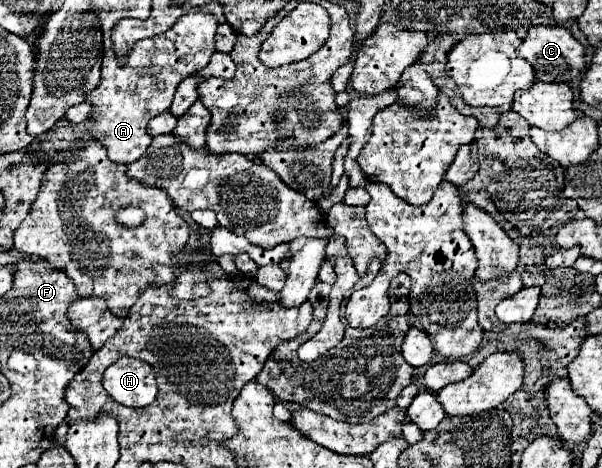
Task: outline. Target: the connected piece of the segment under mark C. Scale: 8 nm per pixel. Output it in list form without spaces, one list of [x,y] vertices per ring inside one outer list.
[[[544,25],[530,27],[526,39],[518,47],[518,53],[534,67],[536,81],[546,81],[546,83],[564,81],[564,83],[570,83],[586,69],[584,47],[580,45],[578,39],[574,39],[574,35],[566,27],[544,27]]]

